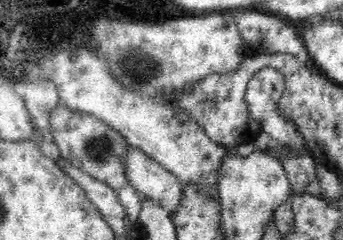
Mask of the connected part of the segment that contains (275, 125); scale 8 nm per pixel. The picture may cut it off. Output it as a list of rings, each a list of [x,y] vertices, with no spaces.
[[[276,68],[260,69],[247,85],[247,92],[244,96],[245,105],[248,108],[249,116],[261,125],[262,131],[268,133],[274,139],[275,145],[294,146],[300,156],[308,156],[309,148],[305,145],[305,139],[299,132],[299,128],[292,118],[280,113],[279,103],[280,96],[285,90],[284,76]]]

